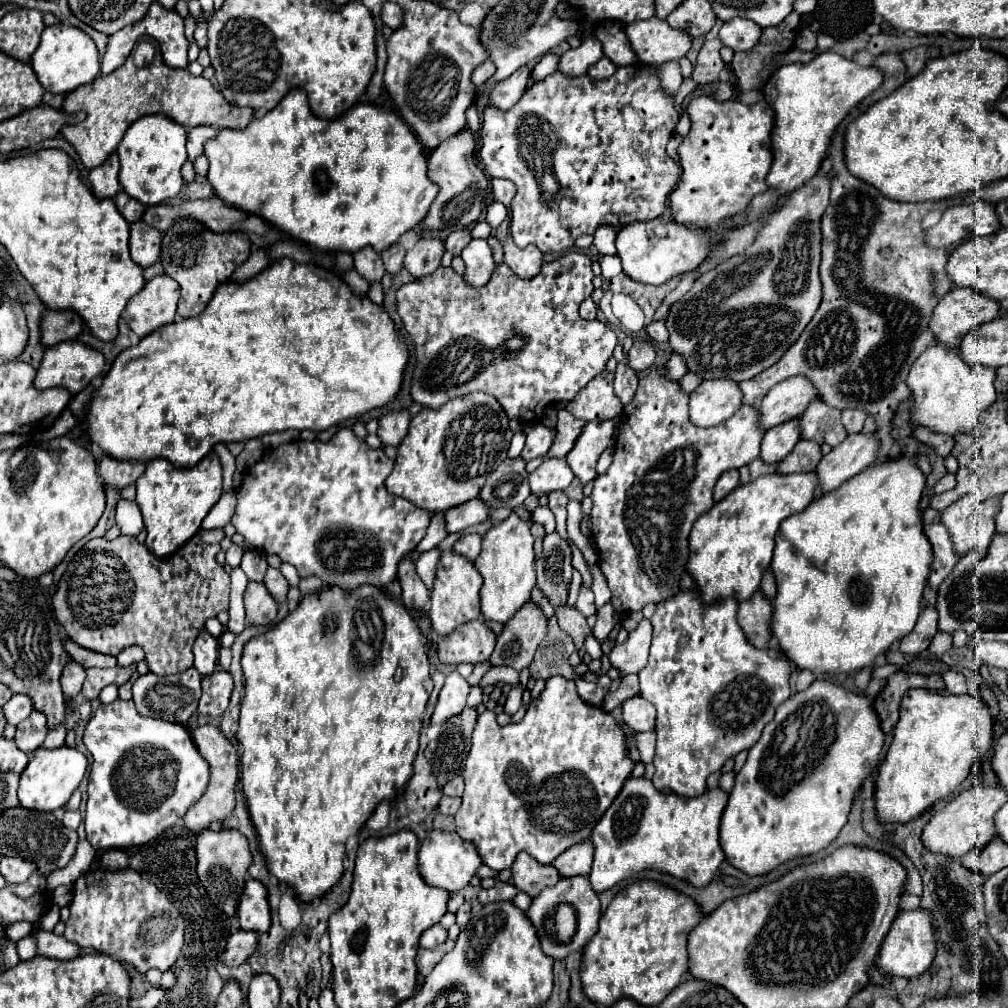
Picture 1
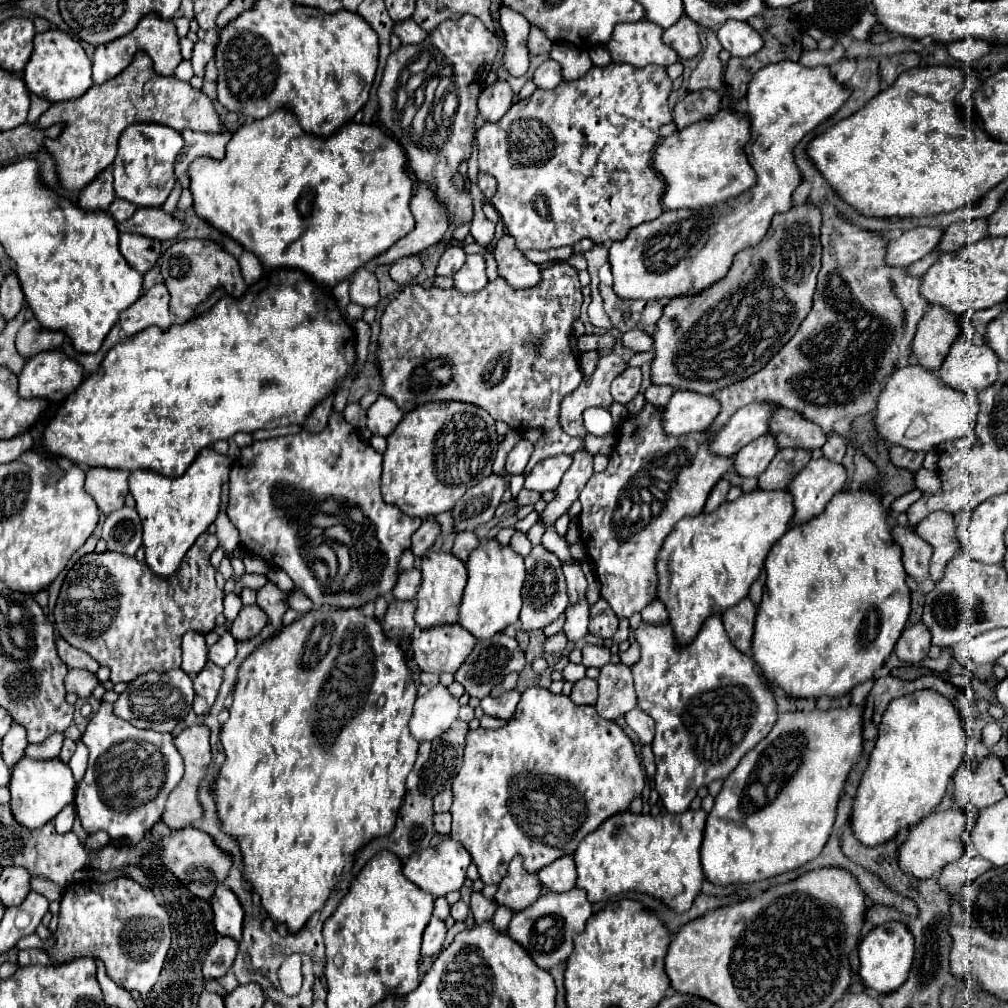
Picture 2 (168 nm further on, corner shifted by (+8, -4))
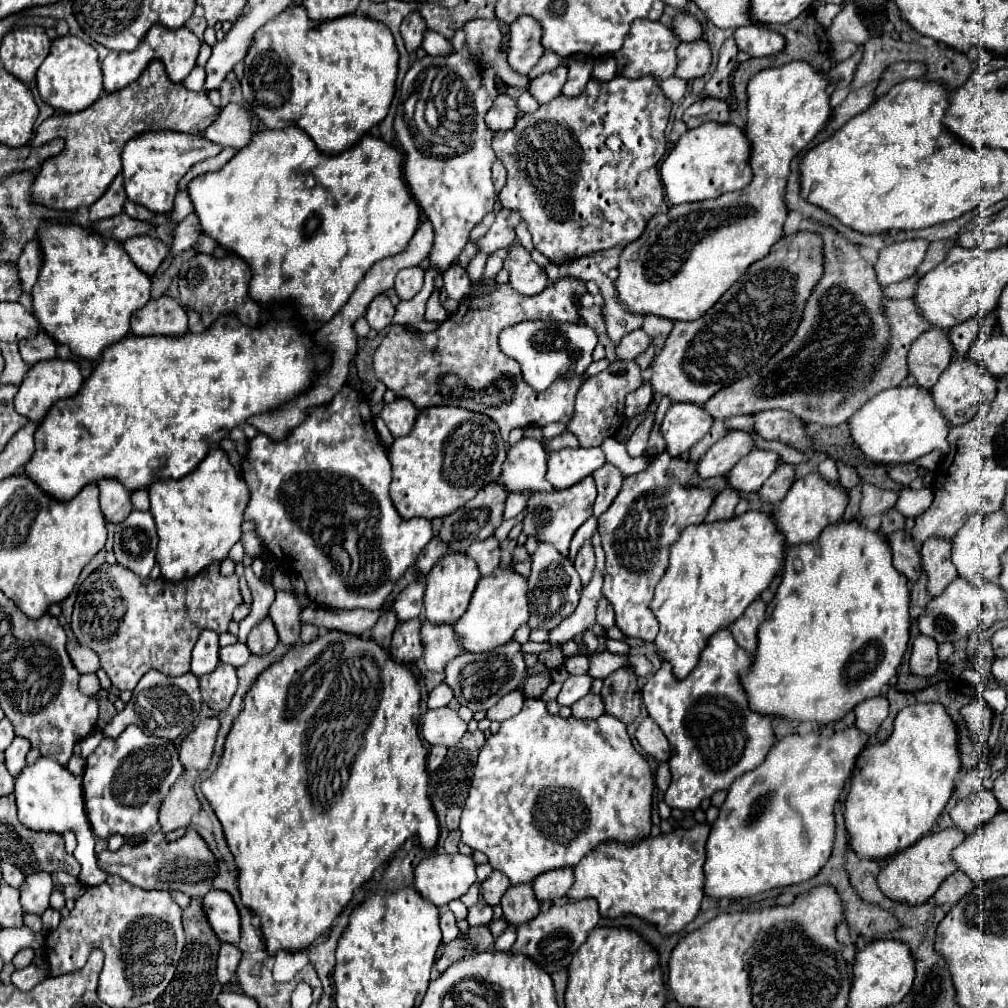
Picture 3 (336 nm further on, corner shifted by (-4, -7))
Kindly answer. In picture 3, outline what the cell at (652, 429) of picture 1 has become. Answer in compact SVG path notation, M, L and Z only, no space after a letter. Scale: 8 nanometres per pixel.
M667 450L655 454L649 458L647 470L623 480L617 498L611 502L609 510L599 516L597 532L601 534L607 556L603 596L613 604L617 628L625 636L653 642L659 622L653 616L649 602L669 564L669 546L687 526L701 524L715 502L717 492L691 484L693 476L699 476L695 462L683 460L681 456L673 458Z

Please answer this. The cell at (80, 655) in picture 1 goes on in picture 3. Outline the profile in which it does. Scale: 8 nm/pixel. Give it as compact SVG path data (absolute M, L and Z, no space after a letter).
M77 640L67 642L67 652L69 652L75 668L79 670L79 674L93 674L101 668L99 656L91 648L81 646Z

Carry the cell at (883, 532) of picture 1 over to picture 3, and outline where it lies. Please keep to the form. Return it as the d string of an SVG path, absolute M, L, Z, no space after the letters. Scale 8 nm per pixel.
M839 520L833 526L825 528L821 532L821 538L817 542L809 542L809 546L791 546L785 558L785 570L783 570L783 580L781 586L769 604L767 618L761 624L759 630L759 644L757 644L757 654L751 664L751 670L747 670L745 676L741 676L743 688L749 696L749 706L751 710L757 710L761 714L771 714L771 716L781 716L787 720L797 720L797 722L807 722L807 720L817 720L817 722L835 722L841 720L849 710L853 710L859 702L873 698L881 692L881 688L897 674L897 668L903 660L903 654L907 650L907 640L909 640L909 588L905 578L893 570L891 558L889 558L889 542L879 534L879 530L869 530L863 526L859 520Z

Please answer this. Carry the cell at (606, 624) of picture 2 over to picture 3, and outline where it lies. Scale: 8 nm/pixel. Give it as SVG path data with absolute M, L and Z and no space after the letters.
M601 598L601 600L599 600L599 606L597 606L597 624L599 624L603 630L609 630L609 628L615 626L613 606L609 604L607 598Z

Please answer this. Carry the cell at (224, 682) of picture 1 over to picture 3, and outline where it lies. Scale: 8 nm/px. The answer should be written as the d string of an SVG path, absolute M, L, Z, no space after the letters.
M219 664L211 674L205 674L199 678L203 702L215 710L221 712L229 706L235 690L237 690L237 674L235 668L229 664Z

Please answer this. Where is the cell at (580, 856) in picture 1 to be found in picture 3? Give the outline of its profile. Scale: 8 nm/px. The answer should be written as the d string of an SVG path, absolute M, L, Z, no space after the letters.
M551 870L535 878L533 888L535 896L541 902L561 900L567 896L567 890L573 886L573 870Z

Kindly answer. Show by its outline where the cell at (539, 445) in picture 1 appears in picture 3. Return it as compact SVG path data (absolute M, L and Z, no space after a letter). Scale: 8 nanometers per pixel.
M523 438L507 450L507 460L503 464L503 474L497 482L505 484L511 492L515 490L535 490L553 492L555 488L545 478L547 454L539 440Z

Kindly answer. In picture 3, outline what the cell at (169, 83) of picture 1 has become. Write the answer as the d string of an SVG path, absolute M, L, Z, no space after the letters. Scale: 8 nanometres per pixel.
M153 60L127 88L103 94L83 112L57 112L35 130L31 146L43 146L53 138L65 138L65 148L61 154L43 162L33 184L33 198L59 210L91 206L97 198L101 198L101 194L105 194L109 182L113 182L113 178L121 172L121 152L127 140L155 130L197 134L215 122L217 116L219 108L209 102L205 92L191 92L183 84L171 82L165 74L163 62Z

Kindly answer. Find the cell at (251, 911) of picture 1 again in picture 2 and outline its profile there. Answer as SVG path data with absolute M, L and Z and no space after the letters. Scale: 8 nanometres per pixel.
M219 885L211 897L211 909L213 909L215 931L219 935L239 941L243 927L243 911L233 891L229 891L225 885Z

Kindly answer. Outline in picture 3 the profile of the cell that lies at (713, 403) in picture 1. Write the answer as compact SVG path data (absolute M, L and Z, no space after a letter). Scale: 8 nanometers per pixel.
M675 402L665 414L661 432L669 454L679 456L695 446L713 426L713 416L703 406L691 402Z

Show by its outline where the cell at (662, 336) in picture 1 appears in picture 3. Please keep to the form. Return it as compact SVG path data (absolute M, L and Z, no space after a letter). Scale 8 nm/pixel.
M635 330L631 334L627 334L619 346L617 346L617 356L621 360L633 360L637 358L641 352L645 352L651 346L651 336L647 336L643 330Z

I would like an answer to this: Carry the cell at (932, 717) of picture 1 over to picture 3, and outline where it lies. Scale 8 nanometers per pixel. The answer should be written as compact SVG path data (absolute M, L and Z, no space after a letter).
M939 702L907 706L895 718L895 730L883 744L867 746L859 758L845 800L845 824L851 836L849 844L861 858L889 858L925 834L931 832L955 788L955 776L961 772L959 730Z

